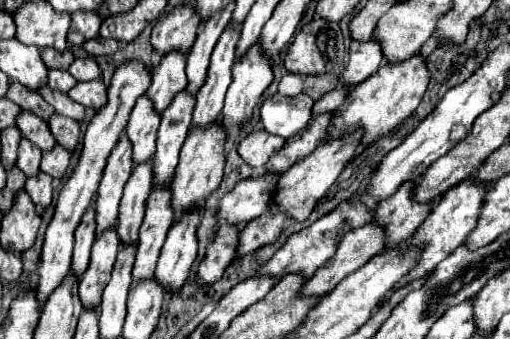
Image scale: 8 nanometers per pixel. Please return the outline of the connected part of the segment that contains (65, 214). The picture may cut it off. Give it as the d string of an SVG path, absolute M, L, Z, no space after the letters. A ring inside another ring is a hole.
M125 61L121 63L111 79L111 85L107 87L107 103L95 113L91 123L87 125L85 137L83 137L83 149L79 163L67 183L61 189L61 195L55 205L55 215L47 227L45 233L45 245L41 251L41 267L39 267L39 285L37 285L37 295L39 295L39 305L43 307L47 303L49 293L65 279L65 275L71 271L71 251L73 251L73 233L85 213L85 209L91 205L93 195L99 187L99 179L103 177L103 169L107 163L107 157L111 149L117 145L119 135L125 131L131 107L135 105L137 97L141 97L147 87L151 85L151 71L147 71L147 65L143 61Z

